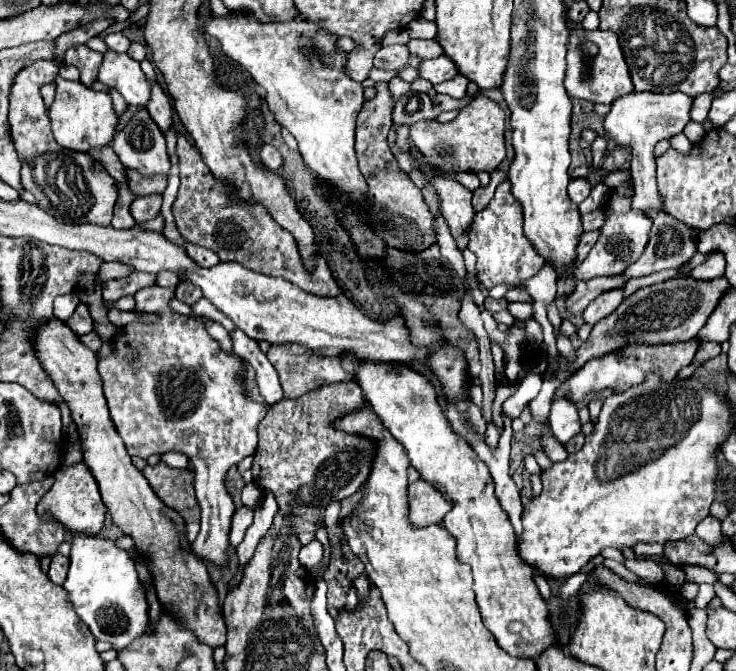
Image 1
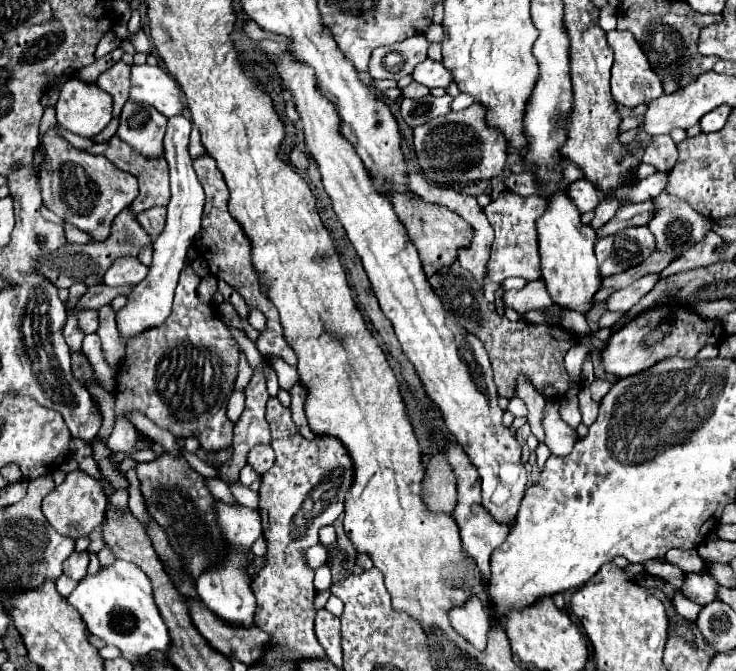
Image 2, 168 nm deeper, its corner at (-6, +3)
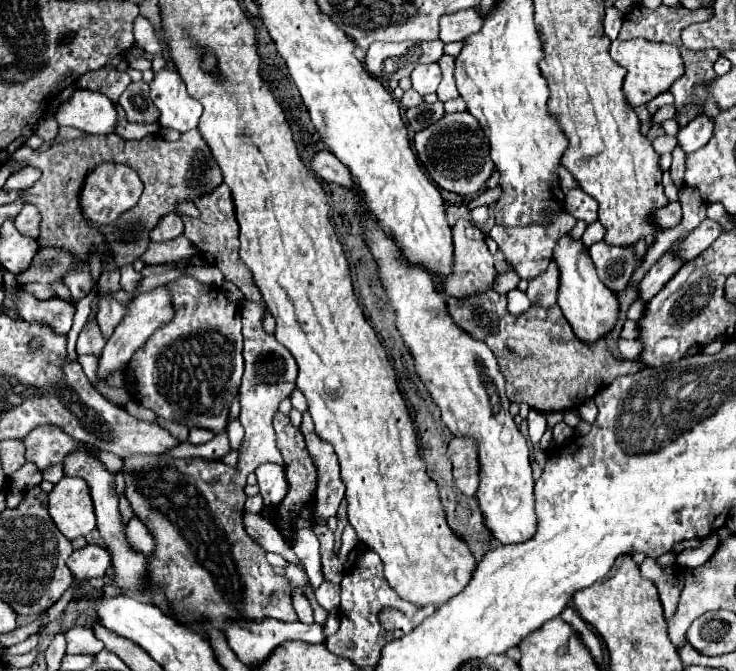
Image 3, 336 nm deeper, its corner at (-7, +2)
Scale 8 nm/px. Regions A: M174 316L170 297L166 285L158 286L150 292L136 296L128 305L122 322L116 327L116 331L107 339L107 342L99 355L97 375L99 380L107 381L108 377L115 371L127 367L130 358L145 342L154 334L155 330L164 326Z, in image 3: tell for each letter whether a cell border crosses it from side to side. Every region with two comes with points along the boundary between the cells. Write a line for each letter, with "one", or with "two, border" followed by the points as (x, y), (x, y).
A: one

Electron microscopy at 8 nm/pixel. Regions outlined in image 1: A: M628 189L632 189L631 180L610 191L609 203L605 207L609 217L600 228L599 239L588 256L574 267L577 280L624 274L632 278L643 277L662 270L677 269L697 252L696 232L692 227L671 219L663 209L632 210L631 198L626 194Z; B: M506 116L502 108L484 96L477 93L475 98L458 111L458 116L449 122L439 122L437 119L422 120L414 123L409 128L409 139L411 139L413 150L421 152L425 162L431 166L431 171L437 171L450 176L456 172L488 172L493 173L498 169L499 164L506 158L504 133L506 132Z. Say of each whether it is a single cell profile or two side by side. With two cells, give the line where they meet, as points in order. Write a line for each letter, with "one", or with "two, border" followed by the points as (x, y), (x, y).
A: two, border (641, 211), (651, 220), (648, 239), (645, 249), (639, 258), (624, 270), (625, 273)
B: one

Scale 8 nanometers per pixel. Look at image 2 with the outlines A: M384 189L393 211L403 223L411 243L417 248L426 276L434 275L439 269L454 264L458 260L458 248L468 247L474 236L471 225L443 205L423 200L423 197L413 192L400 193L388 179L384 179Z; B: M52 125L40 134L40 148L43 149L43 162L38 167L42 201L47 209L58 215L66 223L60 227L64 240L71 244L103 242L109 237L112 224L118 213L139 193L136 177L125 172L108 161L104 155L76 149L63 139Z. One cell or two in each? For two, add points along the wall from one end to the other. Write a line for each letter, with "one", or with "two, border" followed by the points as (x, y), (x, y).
A: one
B: two, border (66, 223), (86, 231), (95, 241)

